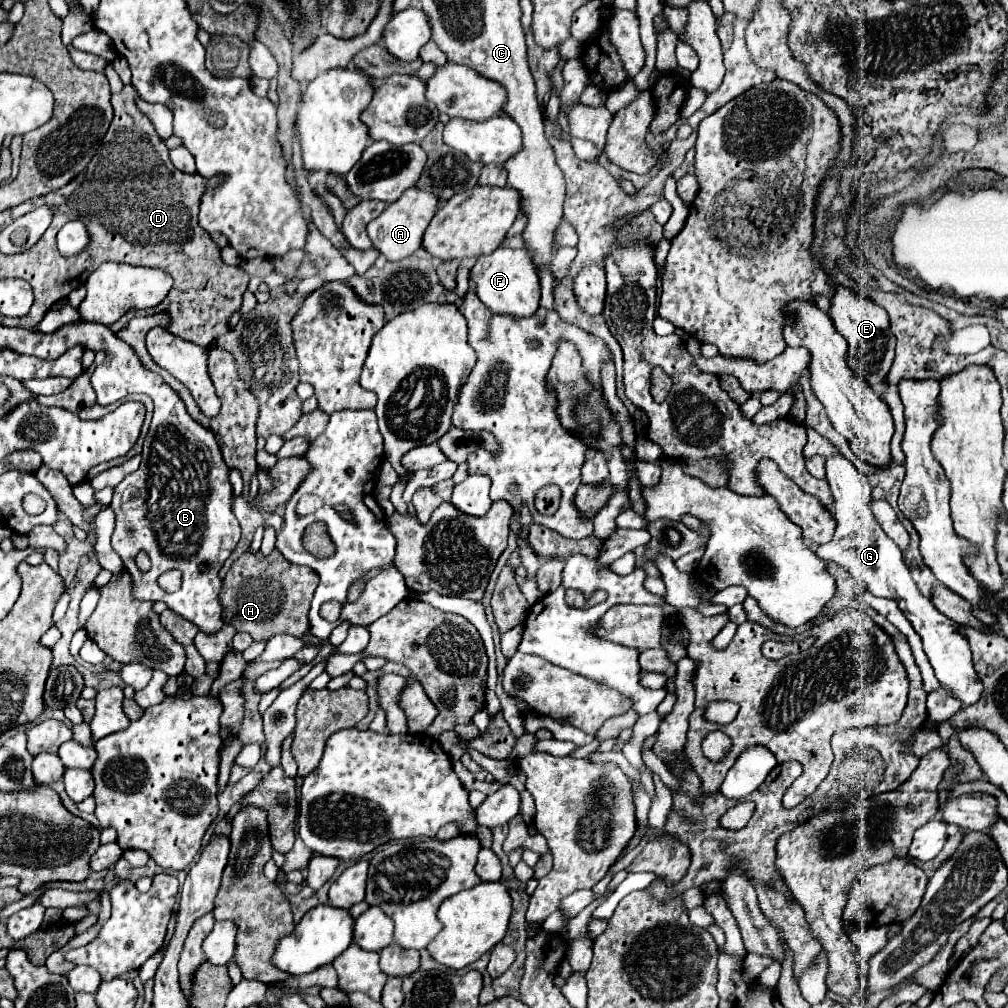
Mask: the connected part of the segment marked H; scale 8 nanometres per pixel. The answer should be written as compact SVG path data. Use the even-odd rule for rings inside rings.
M247 550L233 562L227 576L223 578L223 622L233 626L237 632L249 632L253 640L269 640L275 634L309 634L309 604L317 588L319 576L307 566L295 566L273 550L269 556Z

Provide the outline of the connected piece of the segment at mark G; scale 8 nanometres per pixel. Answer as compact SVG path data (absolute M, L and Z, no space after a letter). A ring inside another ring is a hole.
M835 454L827 458L827 482L831 486L833 494L834 517L837 521L835 536L831 542L817 546L817 556L823 560L833 560L853 576L867 582L867 590L877 597L897 600L899 608L905 612L907 620L913 624L917 634L923 638L923 650L935 670L937 680L953 690L953 694L961 700L963 706L971 706L979 700L983 692L983 684L979 682L979 676L975 674L975 666L971 664L971 646L967 644L967 636L963 636L963 630L953 620L947 620L929 598L921 596L917 590L909 568L903 564L901 550L897 544L879 528L875 514L871 512L871 484L865 480L865 476L853 466L851 460L847 460L843 454ZM847 536L847 546L835 542L843 542L841 538ZM875 578L875 580L871 580ZM883 586L890 586L884 589Z

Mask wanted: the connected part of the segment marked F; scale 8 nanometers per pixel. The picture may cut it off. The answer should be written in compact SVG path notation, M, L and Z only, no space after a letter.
M497 248L493 254L479 256L471 268L471 282L479 300L495 314L527 318L533 316L539 308L541 286L539 286L539 268L535 264L533 252L529 250L511 250Z

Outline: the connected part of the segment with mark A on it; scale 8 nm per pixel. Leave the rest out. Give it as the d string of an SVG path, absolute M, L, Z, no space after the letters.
M409 188L403 192L403 196L389 204L375 220L369 222L367 234L373 242L373 246L387 256L387 260L403 260L417 252L423 244L423 234L427 230L427 224L437 212L437 196L431 196L431 192L423 192L421 188Z

